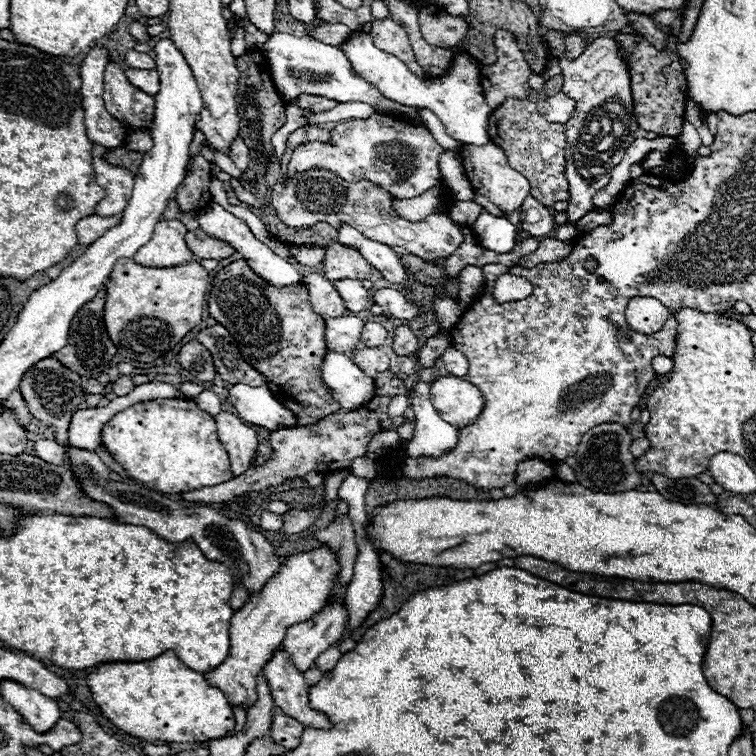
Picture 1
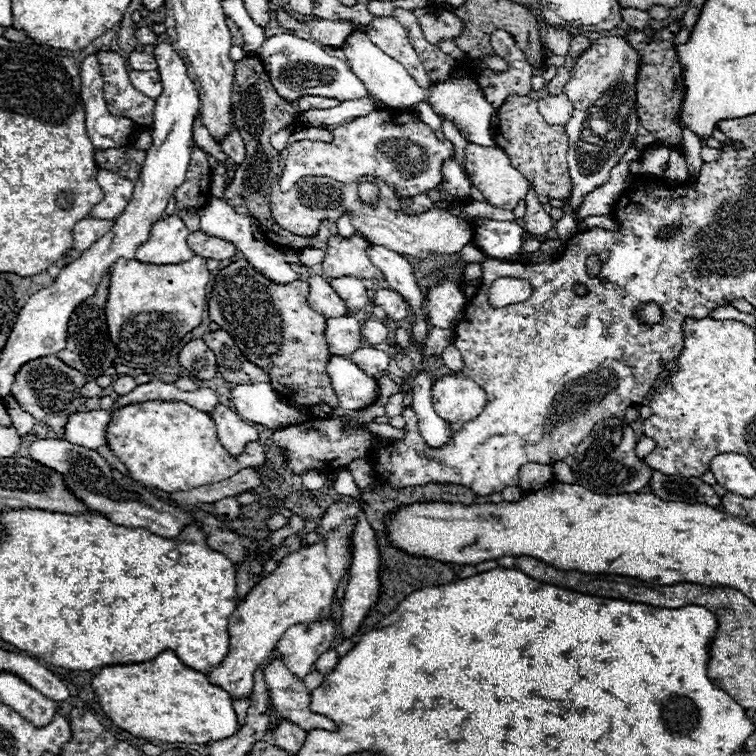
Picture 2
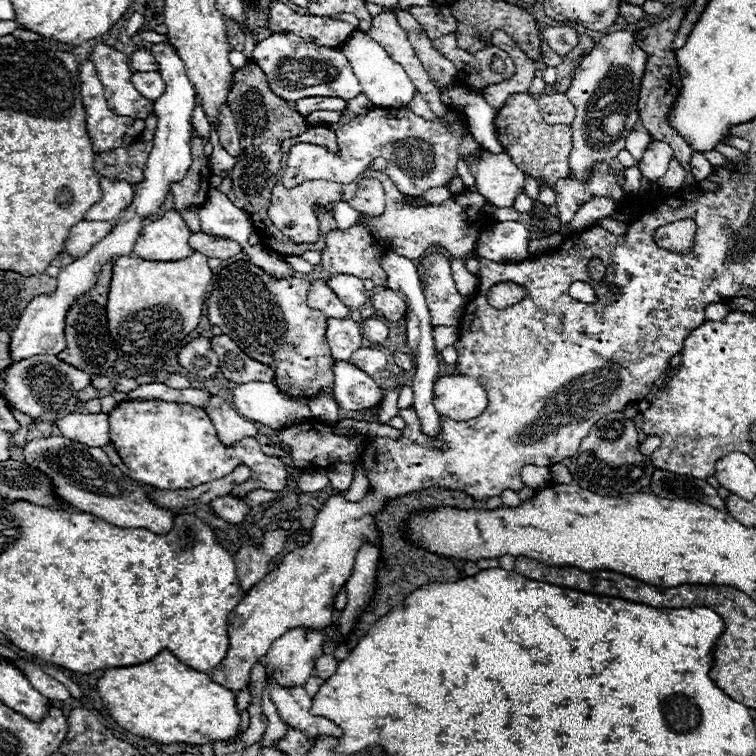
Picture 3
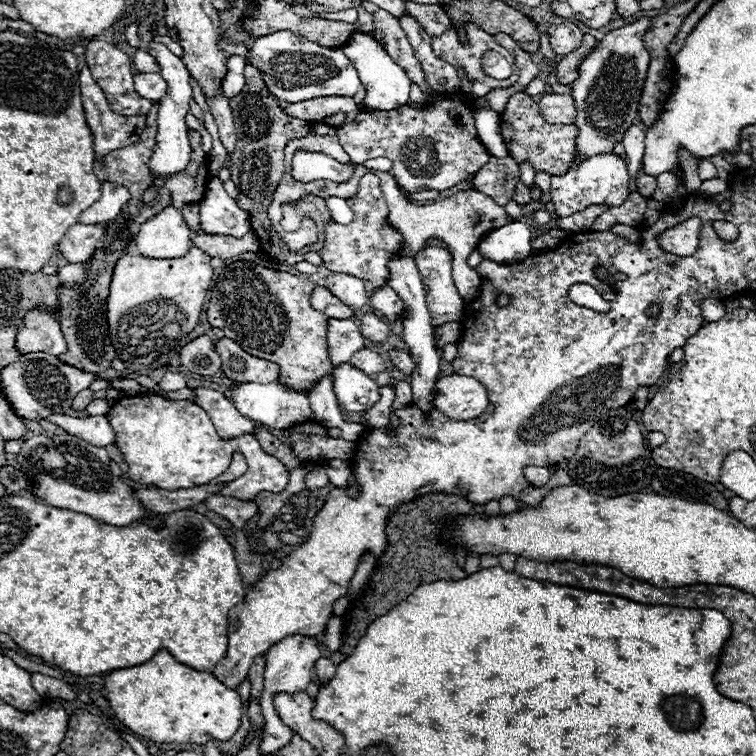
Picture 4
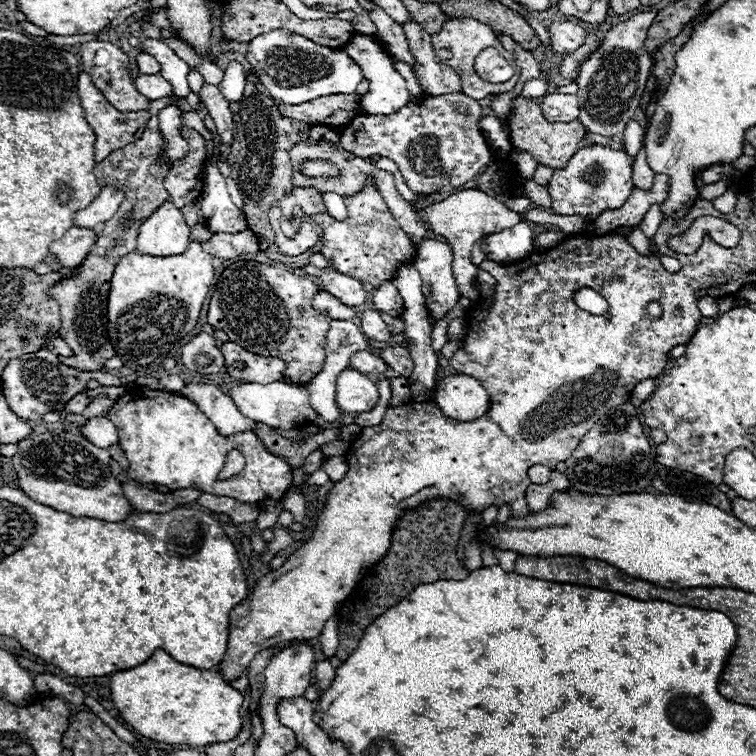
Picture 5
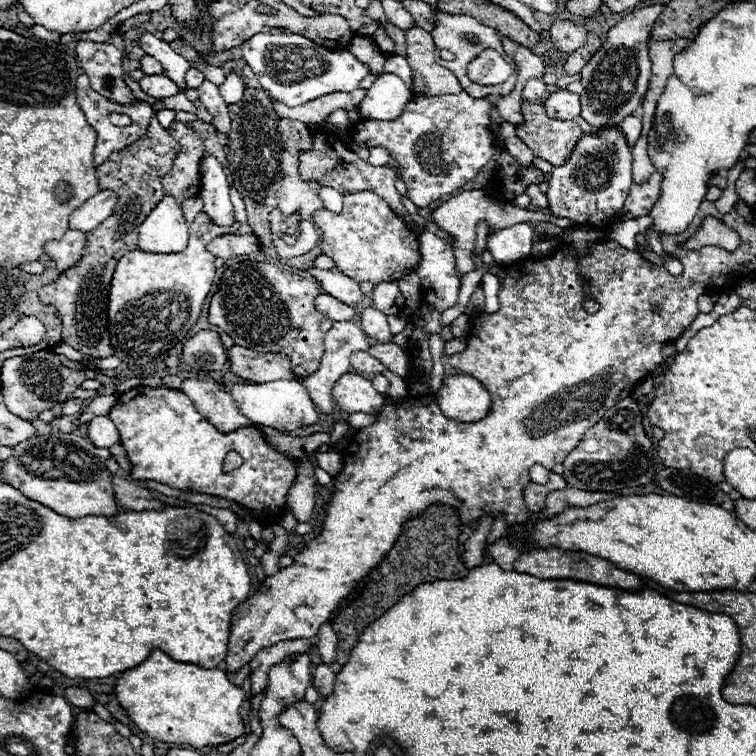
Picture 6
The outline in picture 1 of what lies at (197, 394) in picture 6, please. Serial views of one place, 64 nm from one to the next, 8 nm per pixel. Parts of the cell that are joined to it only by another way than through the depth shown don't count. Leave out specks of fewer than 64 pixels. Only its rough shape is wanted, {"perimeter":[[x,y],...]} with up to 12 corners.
{"perimeter":[[220,412],[220,442],[232,474],[254,466],[256,432],[230,412]]}

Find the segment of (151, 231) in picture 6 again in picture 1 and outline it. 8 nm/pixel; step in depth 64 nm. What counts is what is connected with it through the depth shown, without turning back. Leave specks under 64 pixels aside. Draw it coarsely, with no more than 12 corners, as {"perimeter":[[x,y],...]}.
{"perimeter":[[160,220],[134,262],[150,268],[188,264],[180,220]]}

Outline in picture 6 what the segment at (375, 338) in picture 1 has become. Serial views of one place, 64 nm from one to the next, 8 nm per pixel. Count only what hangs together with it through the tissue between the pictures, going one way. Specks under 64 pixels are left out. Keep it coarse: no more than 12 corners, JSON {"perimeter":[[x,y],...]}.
{"perimeter":[[374,306],[362,312],[362,330],[380,342],[390,342],[392,334],[386,314]]}

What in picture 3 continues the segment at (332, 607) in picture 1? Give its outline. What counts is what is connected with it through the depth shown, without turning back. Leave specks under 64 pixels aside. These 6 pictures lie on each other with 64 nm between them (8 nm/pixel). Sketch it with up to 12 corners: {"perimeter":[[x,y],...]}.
{"perimeter":[[288,630],[266,654],[266,672],[304,686],[324,654],[324,630]]}

